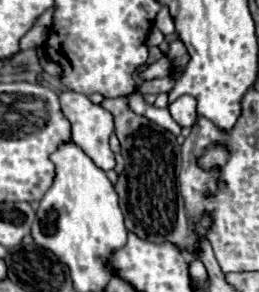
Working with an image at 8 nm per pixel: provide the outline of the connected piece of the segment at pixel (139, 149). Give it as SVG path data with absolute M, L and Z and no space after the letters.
M104 98L102 108L112 112L114 116L114 126L116 126L116 136L120 140L120 154L124 158L124 172L118 176L118 182L114 184L114 190L120 198L120 210L124 214L124 224L126 230L136 234L138 238L162 244L162 242L172 242L178 250L188 250L190 254L196 256L196 234L192 234L192 226L186 218L184 212L184 200L180 194L180 184L178 184L178 174L180 174L180 144L176 142L176 136L146 116L140 116L130 110L128 98Z

